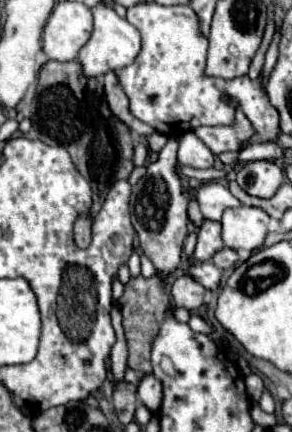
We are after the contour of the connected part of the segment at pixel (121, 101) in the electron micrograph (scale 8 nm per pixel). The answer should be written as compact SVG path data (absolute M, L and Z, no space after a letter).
M107 72L107 74L105 74L105 96L107 96L107 102L109 102L109 106L111 106L111 112L113 112L119 120L123 120L133 132L137 132L139 136L149 136L149 134L153 132L151 126L147 126L145 122L137 120L137 118L131 114L131 110L129 110L129 98L127 98L127 94L123 92L123 88L121 88L115 72Z

